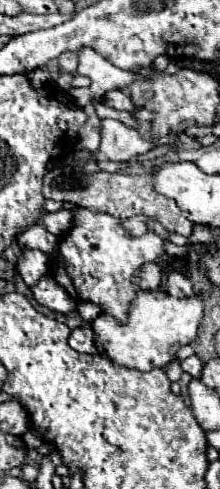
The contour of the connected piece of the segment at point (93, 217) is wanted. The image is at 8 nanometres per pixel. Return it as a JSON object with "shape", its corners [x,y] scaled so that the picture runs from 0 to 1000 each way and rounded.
{"shape":[[[336,425],[327,438],[327,466],[282,479],[264,519],[227,540],[236,569],[318,601],[336,618],[427,618],[464,638],[518,646],[536,663],[573,663],[582,638],[627,609],[627,597],[645,597],[645,589],[609,581],[600,569],[655,540],[709,536],[755,515],[745,491],[700,474],[609,487],[564,470],[545,446],[482,434]]]}

